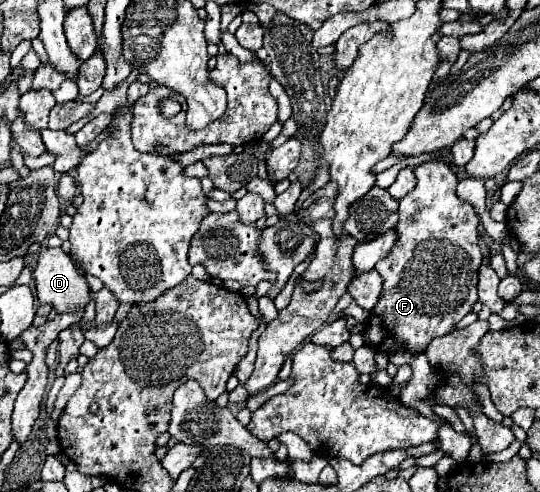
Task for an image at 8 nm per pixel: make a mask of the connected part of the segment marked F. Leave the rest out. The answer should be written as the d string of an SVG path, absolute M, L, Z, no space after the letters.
M437 159L421 163L415 169L415 177L415 189L399 201L399 239L395 241L389 255L383 257L379 265L375 265L375 271L379 271L379 275L383 277L383 291L379 303L373 307L367 319L367 333L363 335L365 345L387 355L395 351L407 351L411 355L423 353L431 339L451 333L453 327L471 311L473 303L477 301L477 275L483 261L477 243L479 215L475 213L471 203L465 203L455 195L459 179L445 161Z

